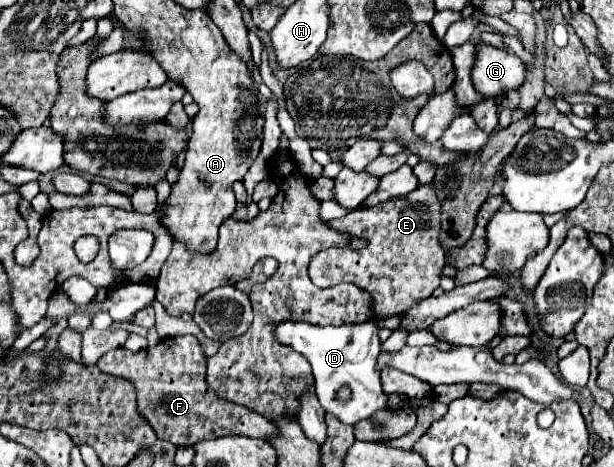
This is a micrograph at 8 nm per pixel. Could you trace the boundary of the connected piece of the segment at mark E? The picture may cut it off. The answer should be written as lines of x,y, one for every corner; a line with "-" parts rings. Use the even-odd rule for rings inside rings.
423,184
409,192
407,196
391,198
387,202
381,202
377,206
365,208
365,210
353,210
345,218
331,220
329,226
341,232
349,232
361,238
367,238
369,244
365,250
347,250
347,248
329,248
311,258
309,264
309,276
315,286
329,288
341,282
357,284
359,288
367,290
373,296
373,310
377,316
395,316
401,314
401,310
409,310
413,302
421,302
421,298
429,298
433,290
439,286
441,280
441,268
445,266
445,252
439,240
441,234
441,202
437,194
433,194
433,184

